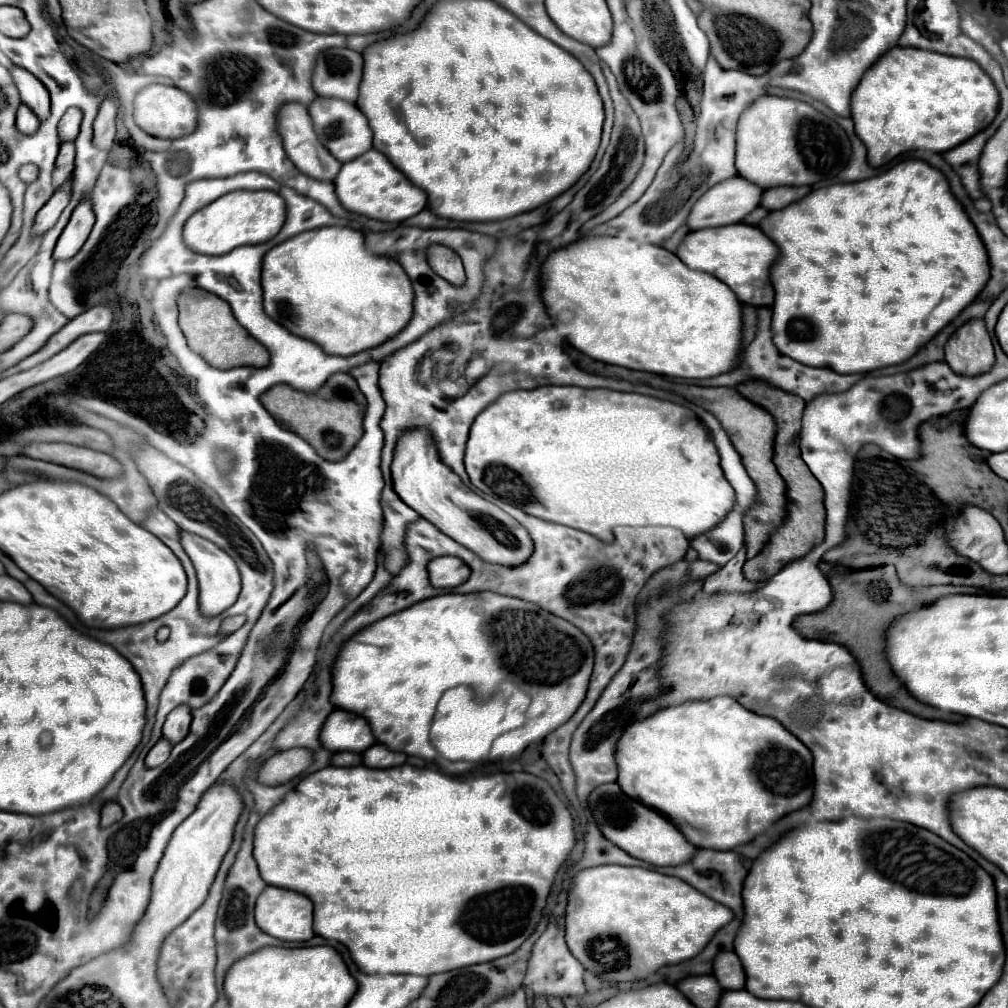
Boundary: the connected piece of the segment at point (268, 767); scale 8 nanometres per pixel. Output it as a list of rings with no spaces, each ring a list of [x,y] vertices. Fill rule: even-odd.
[[[287,749],[273,755],[259,771],[259,781],[265,785],[283,785],[313,765],[313,751]]]

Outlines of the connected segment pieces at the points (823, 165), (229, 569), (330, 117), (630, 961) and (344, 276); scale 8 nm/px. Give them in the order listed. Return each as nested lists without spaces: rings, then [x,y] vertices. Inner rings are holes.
[[[763,95],[743,111],[737,123],[737,159],[735,167],[741,177],[759,187],[793,187],[793,185],[833,185],[845,169],[851,155],[851,143],[845,131],[811,105]]]
[[[181,533],[181,545],[197,571],[201,613],[205,617],[215,617],[217,613],[221,615],[221,611],[229,609],[237,601],[239,591],[241,591],[241,579],[239,579],[239,571],[237,571],[235,561],[223,549],[219,549],[215,543],[209,543],[207,539],[201,539],[191,533]]]
[[[317,97],[311,107],[309,107],[309,115],[313,119],[315,125],[315,133],[319,137],[319,141],[329,149],[329,153],[339,159],[341,163],[355,159],[357,155],[363,155],[365,151],[369,151],[373,147],[373,131],[365,119],[365,115],[351,103],[339,101],[339,99],[325,99],[325,97]]]
[[[599,865],[577,873],[565,921],[567,947],[589,973],[607,983],[635,983],[643,981],[661,967],[677,965],[699,955],[713,935],[733,921],[733,911],[677,877],[647,871],[643,867]]]
[[[321,227],[305,231],[273,247],[263,259],[261,283],[265,313],[293,335],[321,345],[327,355],[347,357],[379,347],[385,339],[401,333],[405,323],[413,317],[413,285],[409,283],[405,269],[391,257],[371,253],[365,245],[363,233],[351,227]]]

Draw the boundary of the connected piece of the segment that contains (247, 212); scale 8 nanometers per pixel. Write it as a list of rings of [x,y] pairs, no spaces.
[[[233,191],[217,201],[209,203],[207,207],[199,209],[195,215],[189,217],[183,229],[183,239],[185,243],[195,251],[203,255],[225,255],[233,251],[233,247],[243,247],[243,245],[253,245],[253,243],[265,243],[281,231],[281,223],[285,223],[285,201],[281,199],[279,193],[275,191]]]

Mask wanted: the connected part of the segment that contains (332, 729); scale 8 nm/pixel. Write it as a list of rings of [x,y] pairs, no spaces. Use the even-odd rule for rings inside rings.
[[[335,709],[321,729],[321,743],[331,751],[363,753],[375,745],[373,731],[361,715],[353,715],[343,709]]]

